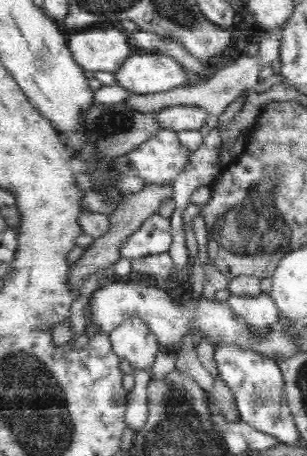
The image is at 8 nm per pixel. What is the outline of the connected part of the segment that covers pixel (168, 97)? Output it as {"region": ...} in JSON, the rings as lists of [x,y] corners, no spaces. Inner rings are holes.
{"region":[[[283,27],[275,32],[268,31],[264,33],[261,37],[257,55],[254,57],[239,57],[230,65],[217,70],[211,78],[192,81],[185,87],[175,87],[175,89],[169,91],[154,94],[133,94],[125,99],[125,103],[133,107],[138,113],[157,113],[173,105],[195,105],[205,109],[214,119],[220,116],[241,95],[243,90],[249,90],[249,87],[253,87],[257,83],[257,77],[259,77],[261,69],[271,65],[270,62],[279,57],[279,53],[281,53],[281,33],[283,33]]]}

